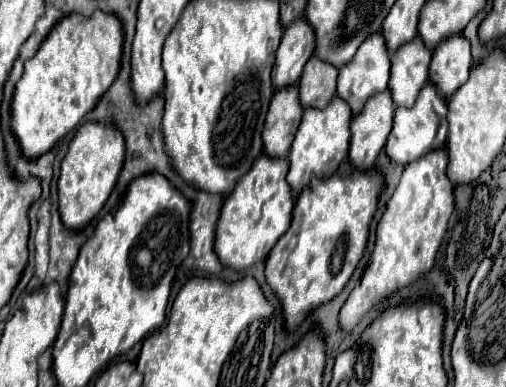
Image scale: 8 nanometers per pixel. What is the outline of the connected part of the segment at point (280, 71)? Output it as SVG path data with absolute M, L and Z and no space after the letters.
M304 18L294 20L284 28L282 42L276 50L276 64L272 70L274 88L298 84L304 64L314 56L316 38Z

